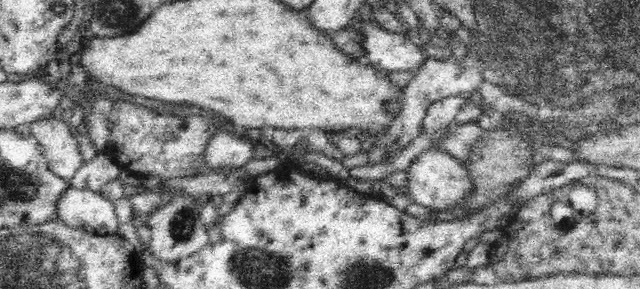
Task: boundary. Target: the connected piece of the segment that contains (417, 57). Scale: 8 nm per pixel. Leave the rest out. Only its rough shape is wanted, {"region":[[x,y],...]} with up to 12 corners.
{"region":[[374,22],[363,32],[366,63],[389,71],[416,72],[426,56],[407,35]]}

